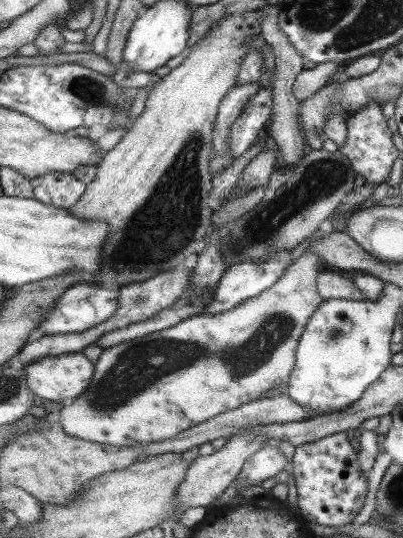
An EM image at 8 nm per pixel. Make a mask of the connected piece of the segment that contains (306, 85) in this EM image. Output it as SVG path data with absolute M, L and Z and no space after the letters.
M331 61L316 65L311 69L303 69L295 79L292 92L297 97L299 104L303 104L305 99L323 88L339 70L340 64L346 63L348 62Z

